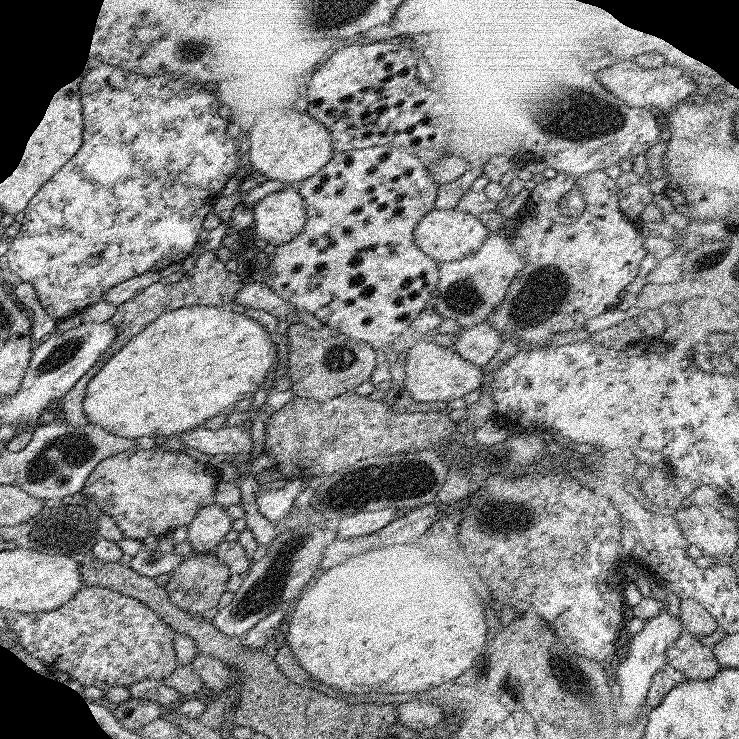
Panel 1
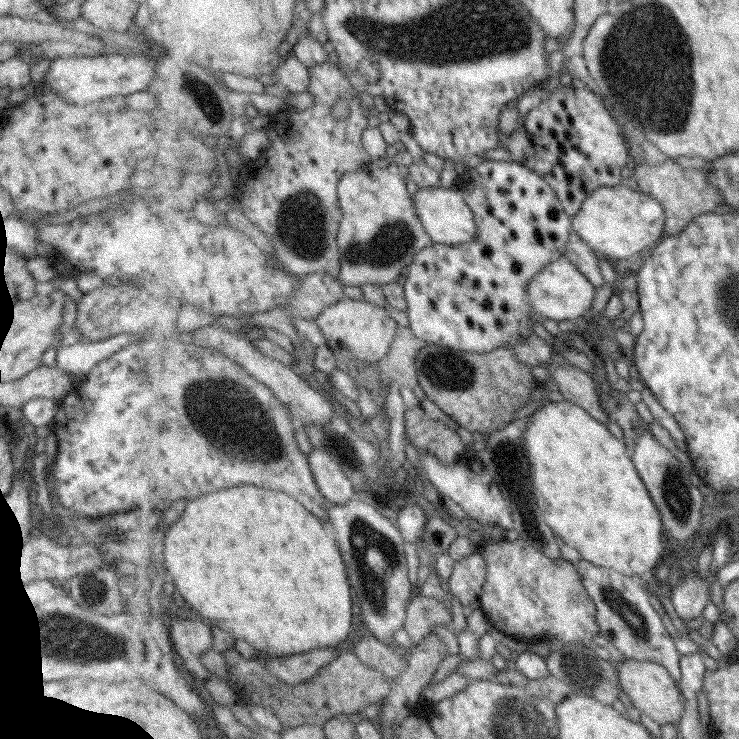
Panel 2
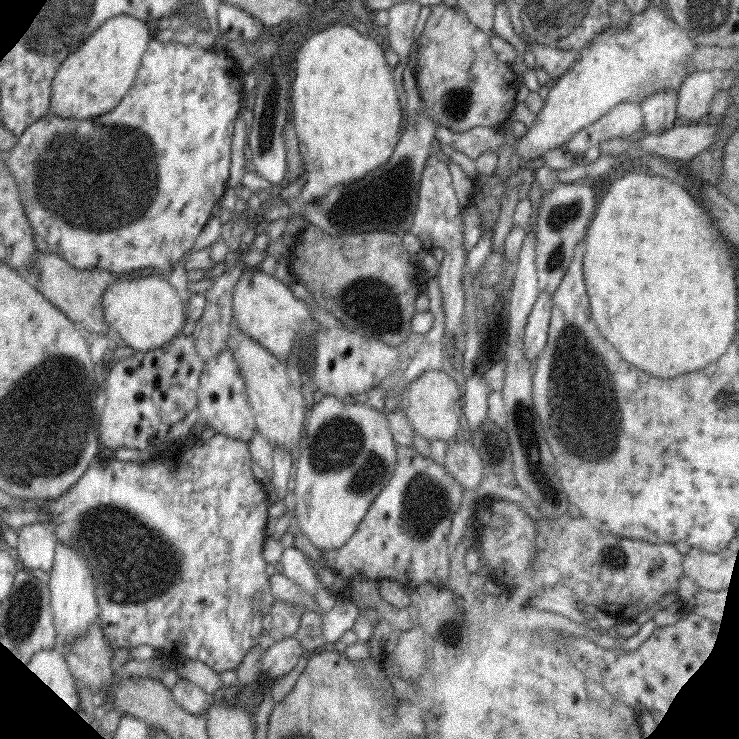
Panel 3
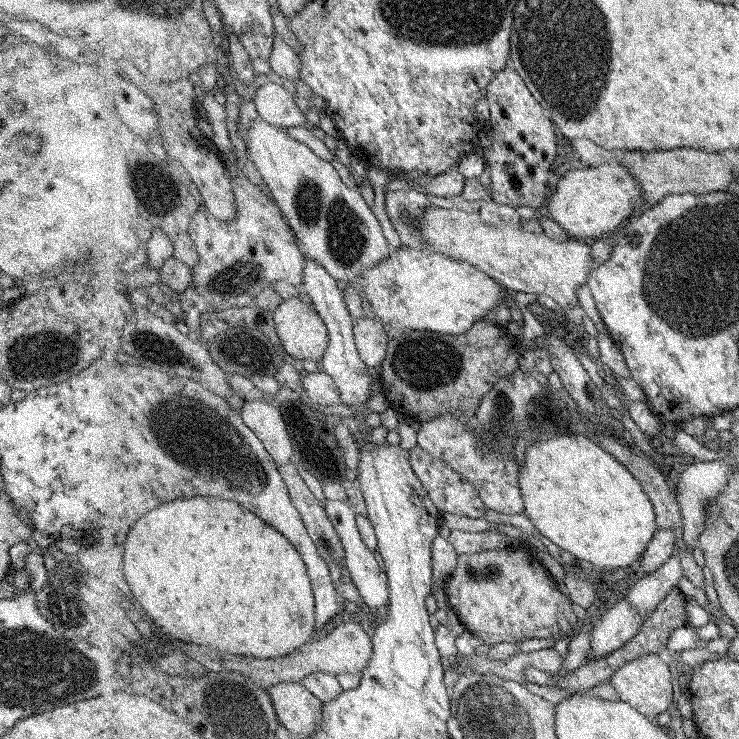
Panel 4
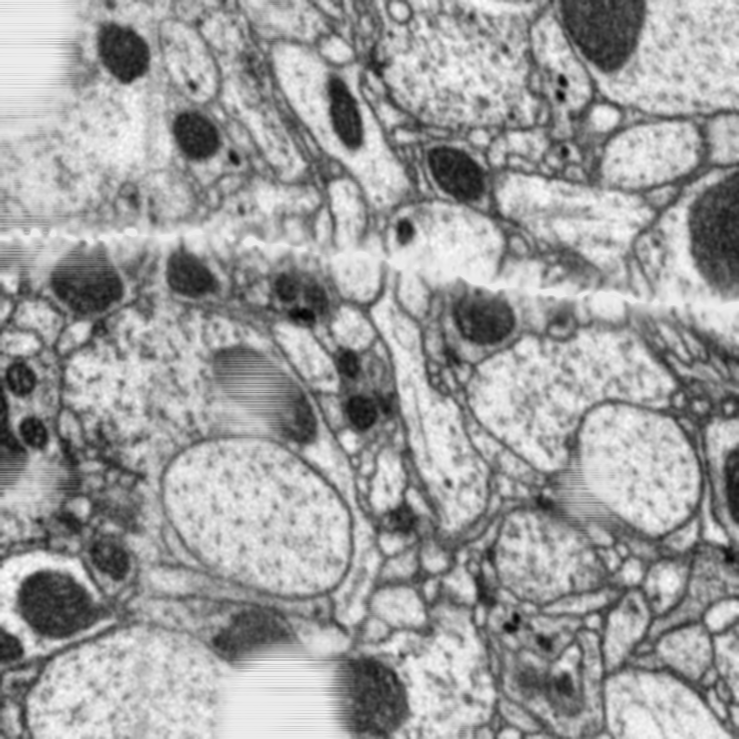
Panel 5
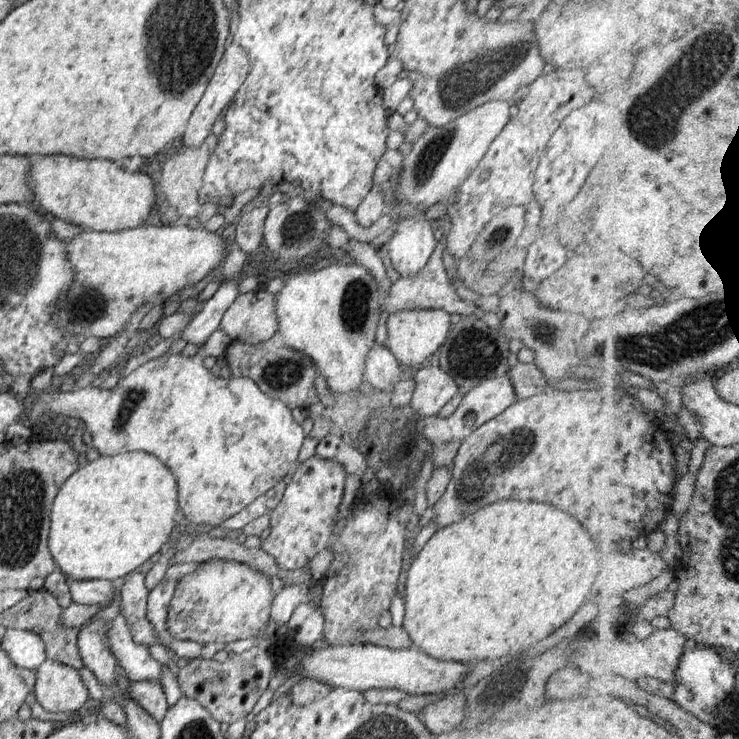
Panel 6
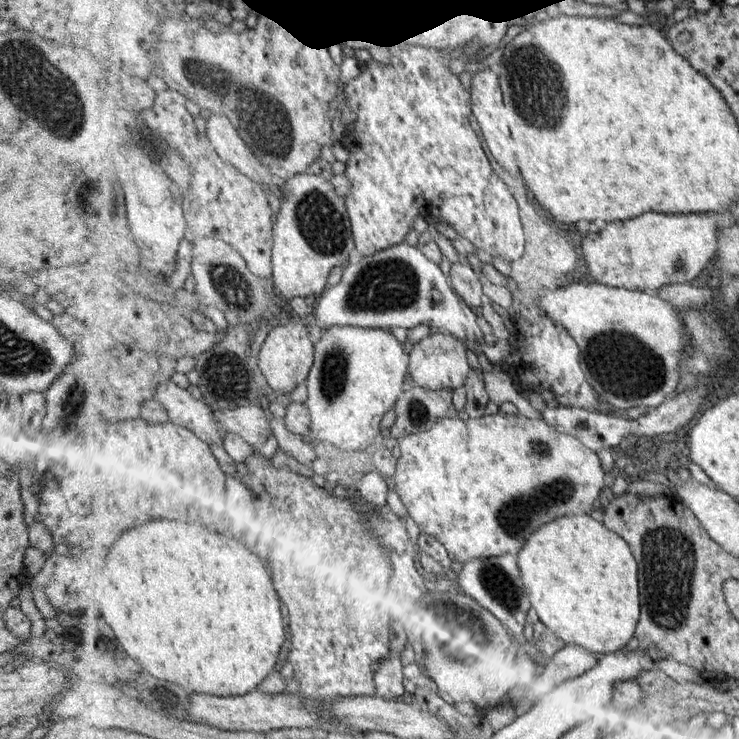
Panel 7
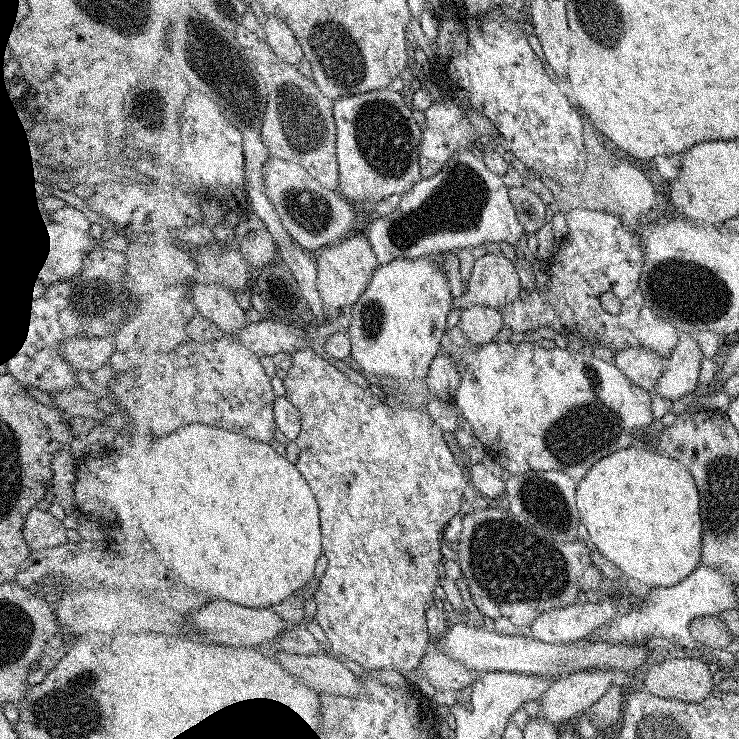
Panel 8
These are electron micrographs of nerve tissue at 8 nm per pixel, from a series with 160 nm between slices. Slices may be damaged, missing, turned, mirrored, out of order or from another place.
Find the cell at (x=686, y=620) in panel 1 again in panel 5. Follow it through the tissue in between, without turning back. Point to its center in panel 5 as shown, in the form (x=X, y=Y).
(x=36, y=315)

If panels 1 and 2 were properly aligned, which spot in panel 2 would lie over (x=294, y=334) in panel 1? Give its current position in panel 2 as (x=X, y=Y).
(x=499, y=379)

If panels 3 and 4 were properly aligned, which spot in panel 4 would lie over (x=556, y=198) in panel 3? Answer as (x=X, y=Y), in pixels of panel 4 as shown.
(x=353, y=569)

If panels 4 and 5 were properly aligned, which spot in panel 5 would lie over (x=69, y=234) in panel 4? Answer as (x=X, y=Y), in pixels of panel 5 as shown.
(x=107, y=168)

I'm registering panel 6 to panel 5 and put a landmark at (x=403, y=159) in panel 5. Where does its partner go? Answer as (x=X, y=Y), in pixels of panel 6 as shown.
(x=356, y=221)

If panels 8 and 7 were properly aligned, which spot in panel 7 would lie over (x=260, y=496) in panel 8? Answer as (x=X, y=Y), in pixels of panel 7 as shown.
(x=216, y=581)

